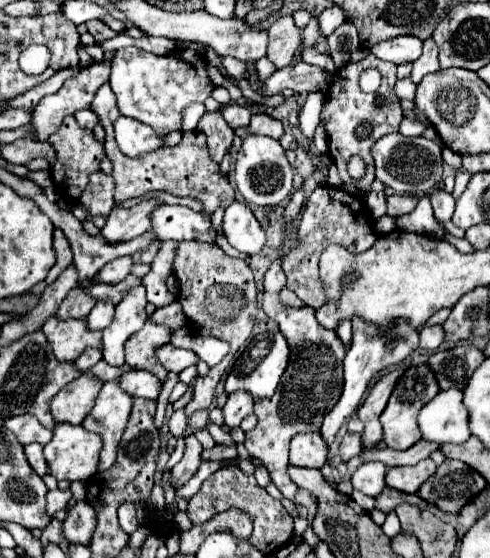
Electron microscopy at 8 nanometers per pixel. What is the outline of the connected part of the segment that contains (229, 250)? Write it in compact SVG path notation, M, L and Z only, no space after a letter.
M221 229L218 230L218 240L217 244L222 248L222 250L231 257L240 258L242 260L246 260L248 257L246 254L238 252L235 248L230 246L228 243L226 237L224 236L224 233Z

